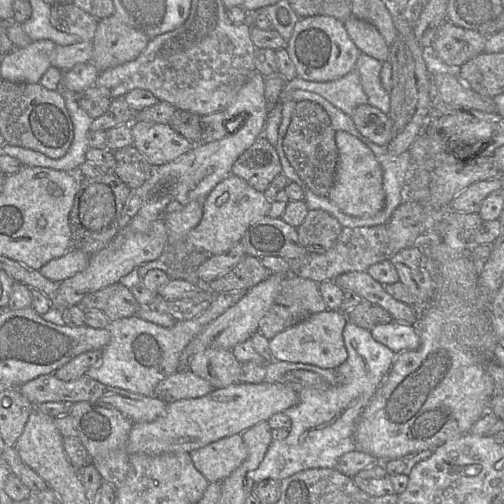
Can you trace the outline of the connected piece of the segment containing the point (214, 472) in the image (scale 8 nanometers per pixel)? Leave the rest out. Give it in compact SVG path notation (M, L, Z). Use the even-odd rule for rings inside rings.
M234 434L190 452L195 468L209 481L221 483L247 458L241 434Z

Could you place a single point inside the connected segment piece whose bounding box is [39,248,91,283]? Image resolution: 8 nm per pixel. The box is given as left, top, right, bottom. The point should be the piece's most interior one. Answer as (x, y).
(73, 261)

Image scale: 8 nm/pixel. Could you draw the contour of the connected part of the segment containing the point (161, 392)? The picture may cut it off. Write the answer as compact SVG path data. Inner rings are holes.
M190 369L177 371L161 380L154 389L154 396L170 403L182 399L199 398L215 388Z

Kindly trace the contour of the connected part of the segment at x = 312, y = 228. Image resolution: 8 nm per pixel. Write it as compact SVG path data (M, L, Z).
M312 209L297 228L299 243L308 253L321 254L334 245L342 229L343 226L330 213Z

